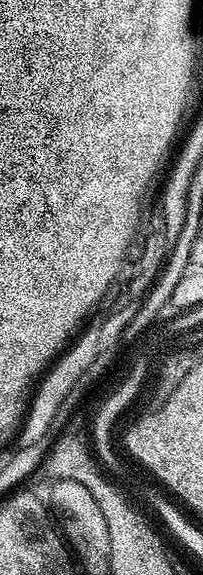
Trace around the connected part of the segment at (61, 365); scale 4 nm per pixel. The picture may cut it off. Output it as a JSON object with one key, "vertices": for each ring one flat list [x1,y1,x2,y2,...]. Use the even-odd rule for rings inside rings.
{"vertices":[[129,300,129,303,121,305,115,312,105,317,101,323,92,324,91,322,84,329,84,332,86,330,85,334,84,332,80,333,78,338,69,346,71,348,68,347,68,350,62,353,62,356,67,360,85,360,85,364,81,364,81,368,69,368,69,364,65,364,64,360,59,358,40,379,33,393,33,399,28,403,26,414,18,431,18,434,20,433,19,441,17,441,18,447,32,446,32,444,37,444,37,442,46,439,46,433,52,431,54,419,67,394,77,384,87,367,96,359,96,355,101,350,105,350,113,340,116,340,115,336,124,337,125,328,130,324,135,312,136,303],[69,372,77,372,77,376,73,376,73,380,69,380]]}

